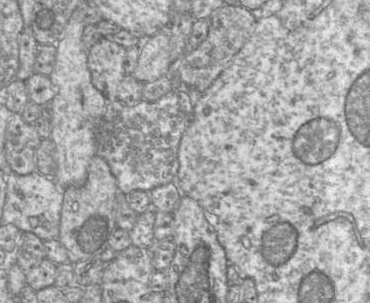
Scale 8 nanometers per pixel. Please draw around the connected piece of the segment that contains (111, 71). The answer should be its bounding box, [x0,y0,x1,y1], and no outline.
[88,37,127,102]

